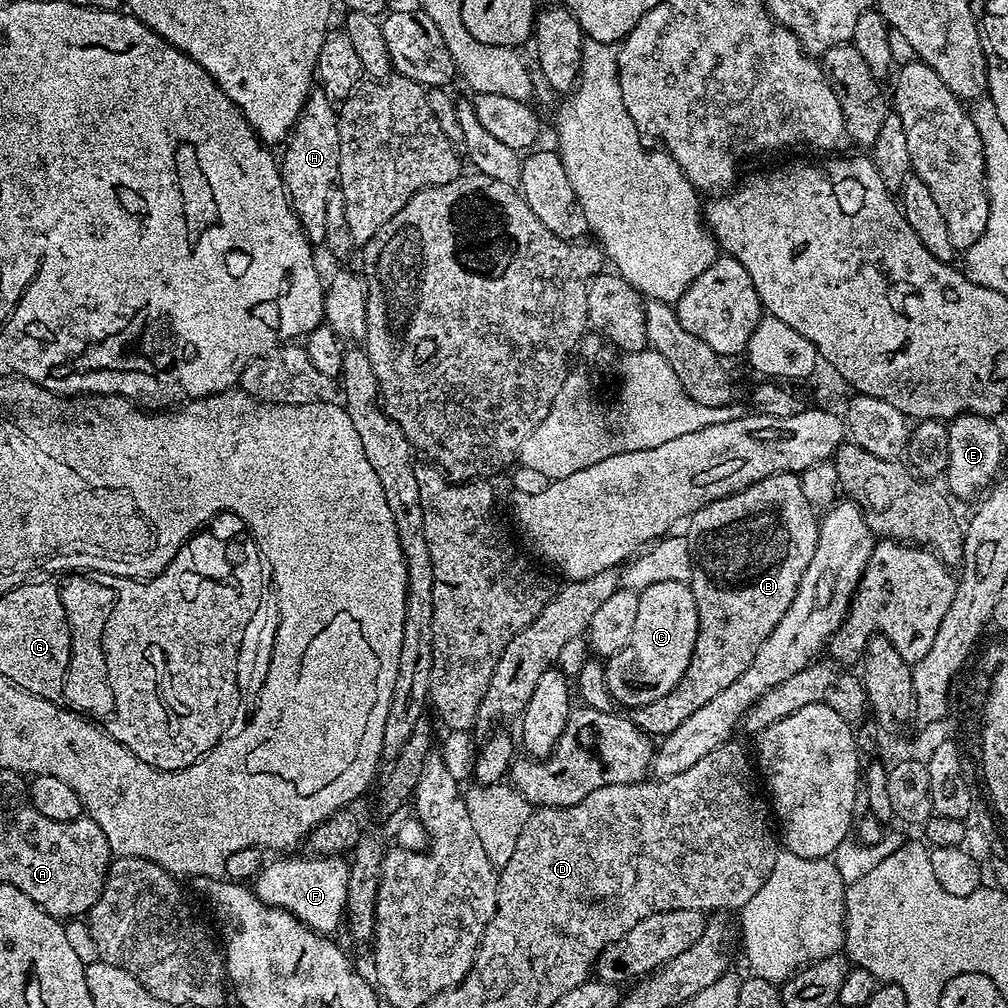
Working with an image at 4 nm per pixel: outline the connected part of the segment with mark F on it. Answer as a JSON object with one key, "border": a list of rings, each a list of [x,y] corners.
{"border":[[[288,854],[285,860],[276,860],[273,862],[265,863],[264,867],[261,868],[260,873],[254,878],[254,891],[263,904],[272,904],[276,908],[285,908],[287,912],[294,913],[301,922],[303,922],[308,928],[312,928],[315,932],[321,934],[332,934],[332,931],[336,927],[341,927],[342,921],[345,919],[346,913],[344,907],[346,906],[346,882],[348,881],[348,865],[349,861],[344,856],[313,856],[311,854],[303,854],[304,856],[292,856],[296,854]]]}

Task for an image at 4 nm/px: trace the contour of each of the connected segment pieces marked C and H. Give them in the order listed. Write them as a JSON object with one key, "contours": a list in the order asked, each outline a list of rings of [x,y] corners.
{"contours":[[[[659,580],[654,586],[640,593],[638,602],[638,622],[634,626],[634,634],[630,634],[630,642],[618,654],[607,657],[606,686],[609,687],[613,701],[617,705],[624,704],[625,709],[641,708],[662,694],[670,694],[672,687],[686,674],[686,666],[690,666],[690,658],[696,641],[698,630],[698,610],[694,602],[694,594],[688,584]]],[[[319,90],[308,93],[300,117],[279,161],[280,177],[288,192],[288,203],[296,212],[300,228],[313,246],[323,245],[326,238],[326,198],[334,191],[340,175],[340,126],[338,112],[328,95]]]]}

